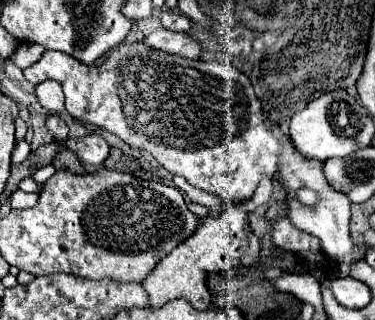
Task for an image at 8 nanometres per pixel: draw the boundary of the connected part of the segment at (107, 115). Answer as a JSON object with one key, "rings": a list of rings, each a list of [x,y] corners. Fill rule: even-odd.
{"rings":[[[126,43],[118,49],[106,53],[102,65],[84,65],[78,59],[62,51],[44,51],[42,59],[24,69],[24,77],[37,85],[47,77],[56,79],[64,87],[66,95],[66,111],[72,117],[84,119],[92,125],[98,125],[122,141],[136,149],[148,151],[164,169],[170,173],[182,175],[190,185],[218,195],[222,199],[230,199],[234,203],[244,203],[252,197],[258,183],[272,175],[276,177],[286,193],[288,205],[288,219],[294,223],[296,229],[310,233],[320,239],[324,253],[328,259],[334,261],[334,269],[338,277],[348,277],[352,259],[354,241],[350,239],[348,223],[350,223],[350,201],[344,193],[334,191],[322,171],[322,163],[312,163],[312,159],[304,159],[292,145],[292,141],[280,131],[278,123],[272,123],[268,113],[264,111],[260,99],[254,95],[254,87],[250,79],[238,71],[234,65],[228,63],[206,63],[206,61],[192,61],[180,59],[178,55],[168,55],[164,51],[152,51],[144,47],[144,43]],[[300,187],[308,187],[320,195],[314,207],[300,205],[296,199],[296,191]]]}

